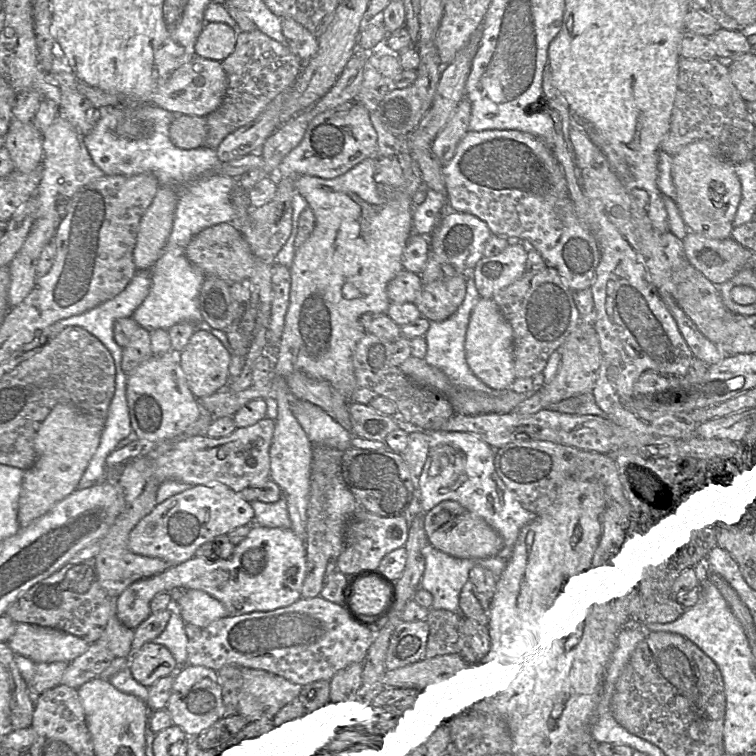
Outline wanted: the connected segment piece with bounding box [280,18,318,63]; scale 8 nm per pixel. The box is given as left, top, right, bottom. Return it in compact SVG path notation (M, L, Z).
M280 18L286 45L302 63L309 61L317 52L318 42L305 27L291 18Z

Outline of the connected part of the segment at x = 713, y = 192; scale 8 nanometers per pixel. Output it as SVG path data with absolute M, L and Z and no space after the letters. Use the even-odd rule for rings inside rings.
M704 140L682 147L672 158L671 174L676 205L690 231L711 239L731 237L732 222L741 200L741 183L735 166L721 159Z

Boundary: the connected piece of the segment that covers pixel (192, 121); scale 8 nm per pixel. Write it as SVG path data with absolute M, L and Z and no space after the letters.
M176 115L169 126L171 142L179 148L193 149L205 145L207 124L204 117Z

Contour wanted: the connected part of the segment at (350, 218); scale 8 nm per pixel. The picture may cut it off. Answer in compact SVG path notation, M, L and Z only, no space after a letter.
M368 158L336 178L302 175L294 183L296 192L302 195L314 213L315 226L307 240L296 248L290 267L289 306L274 370L283 377L300 371L311 378L327 381L347 401L351 400L356 389L353 354L359 340L368 333L361 324L361 315L387 314L391 303L387 285L404 269L403 250L414 231L413 197L406 192L395 192L394 199L382 197L374 179L375 168L375 158Z

